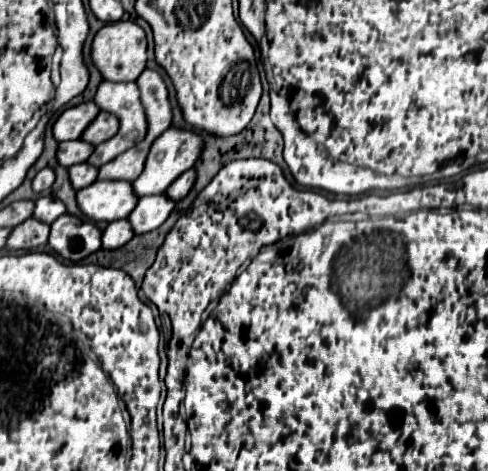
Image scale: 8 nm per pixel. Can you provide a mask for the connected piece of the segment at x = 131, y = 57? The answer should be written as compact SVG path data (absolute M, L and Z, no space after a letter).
M117 21L105 25L93 39L91 57L107 81L135 81L145 71L147 65L145 31L133 21Z

